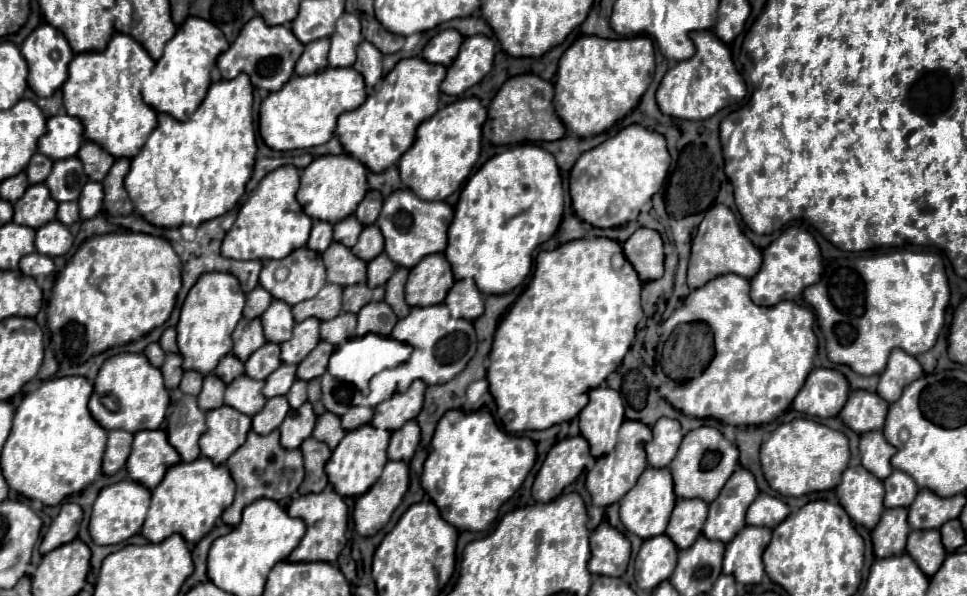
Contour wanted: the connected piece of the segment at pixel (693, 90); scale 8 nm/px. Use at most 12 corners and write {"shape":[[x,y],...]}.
{"shape":[[695,31],[665,73],[657,105],[699,121],[747,95],[729,47]]}

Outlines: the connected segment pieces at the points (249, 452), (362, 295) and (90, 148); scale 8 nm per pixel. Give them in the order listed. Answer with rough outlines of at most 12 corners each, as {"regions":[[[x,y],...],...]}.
{"regions":[[[279,431],[247,441],[225,463],[237,483],[227,525],[261,499],[281,501],[305,477]],[[365,283],[343,289],[343,311],[357,313],[365,303],[383,301],[385,287]],[[93,141],[79,149],[91,181],[103,181],[115,157]]]}

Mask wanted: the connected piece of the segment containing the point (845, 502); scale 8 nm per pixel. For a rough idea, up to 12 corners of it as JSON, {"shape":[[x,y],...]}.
{"shape":[[847,467],[835,489],[853,523],[873,529],[883,513],[883,481]]}

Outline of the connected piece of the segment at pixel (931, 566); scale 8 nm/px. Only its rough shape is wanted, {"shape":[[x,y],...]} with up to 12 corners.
{"shape":[[937,529],[911,531],[907,553],[937,573],[947,555]]}

